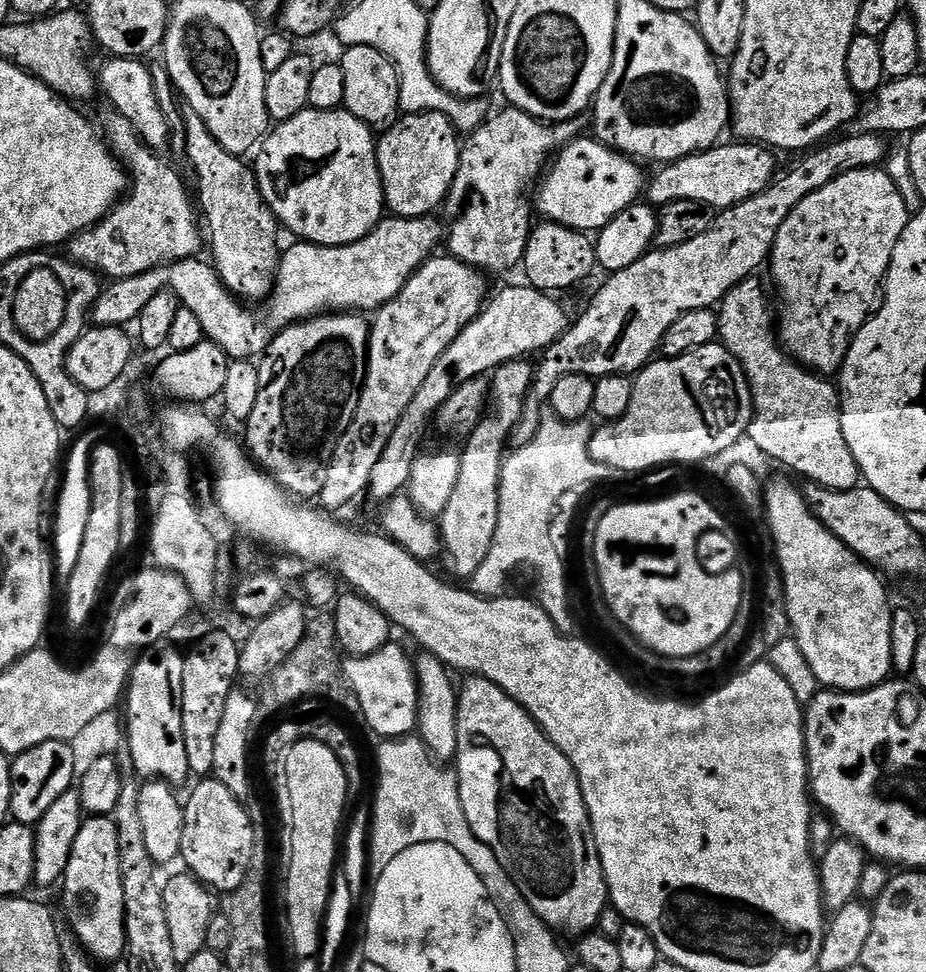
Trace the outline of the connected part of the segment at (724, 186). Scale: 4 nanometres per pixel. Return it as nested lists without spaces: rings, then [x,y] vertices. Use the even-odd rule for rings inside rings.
[[[724,142],[715,148],[707,148],[705,152],[695,152],[692,156],[663,165],[657,171],[660,173],[647,181],[647,199],[656,206],[675,200],[689,200],[706,202],[711,208],[723,210],[746,202],[746,198],[754,198],[754,194],[768,187],[777,175],[773,153],[755,142],[735,143]]]

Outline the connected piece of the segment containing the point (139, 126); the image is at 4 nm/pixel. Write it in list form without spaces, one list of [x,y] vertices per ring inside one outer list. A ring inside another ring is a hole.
[[[117,56],[105,59],[105,64],[98,68],[98,88],[104,96],[113,104],[115,115],[126,118],[130,126],[140,135],[140,140],[153,150],[167,149],[170,144],[168,123],[166,116],[162,114],[162,108],[158,106],[158,94],[154,90],[152,81],[152,68],[144,65],[145,61],[131,56]]]

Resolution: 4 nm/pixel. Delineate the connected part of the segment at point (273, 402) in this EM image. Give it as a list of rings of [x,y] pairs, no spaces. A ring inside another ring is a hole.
[[[355,311],[321,314],[281,330],[259,361],[258,403],[246,422],[245,428],[248,429],[242,440],[249,457],[293,498],[311,501],[319,497],[326,482],[326,470],[330,470],[334,450],[358,410],[360,389],[364,387],[364,374],[368,367],[369,335],[369,321]]]

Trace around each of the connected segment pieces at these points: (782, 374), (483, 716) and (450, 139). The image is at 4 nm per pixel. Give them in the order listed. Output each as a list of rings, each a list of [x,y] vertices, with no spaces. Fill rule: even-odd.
[[[759,279],[744,280],[734,290],[724,295],[718,305],[718,340],[730,355],[742,366],[752,391],[752,421],[748,427],[747,439],[764,456],[785,464],[792,472],[805,476],[805,481],[821,484],[835,492],[845,492],[857,487],[862,477],[858,462],[854,462],[854,454],[850,454],[850,446],[846,446],[846,438],[842,434],[842,418],[840,417],[840,394],[837,385],[792,359],[784,351],[779,339],[778,328],[774,323],[774,304],[764,293]]]
[[[468,676],[465,681],[458,688],[458,750],[454,775],[460,785],[466,822],[470,822],[470,830],[474,830],[478,839],[498,858],[542,923],[557,933],[587,934],[597,927],[599,916],[609,907],[610,897],[580,780],[571,762],[548,741],[548,735],[517,700],[511,700],[494,682],[481,676]]]
[[[441,112],[401,115],[396,125],[379,137],[376,145],[387,211],[392,216],[426,216],[435,213],[447,200],[450,186],[458,174],[461,147],[458,129]]]

